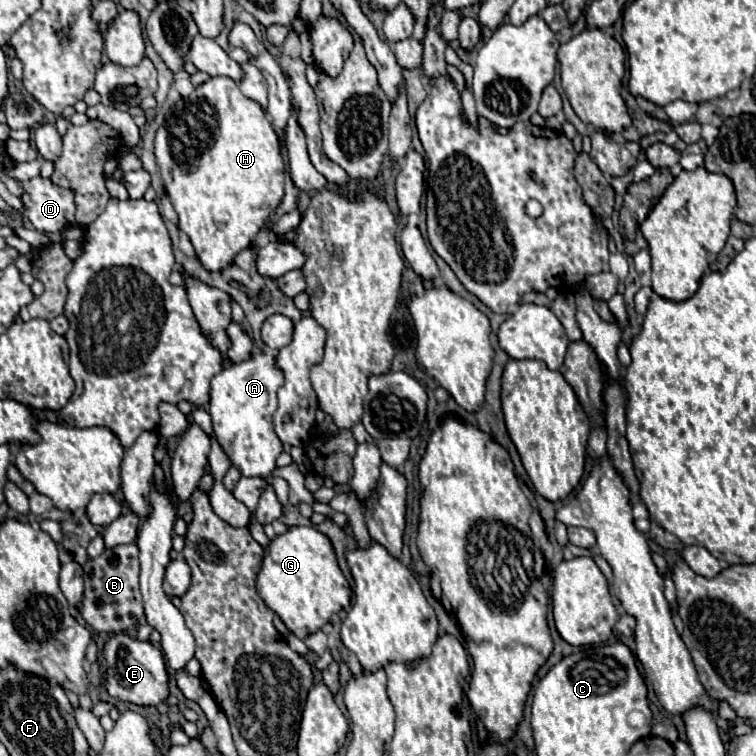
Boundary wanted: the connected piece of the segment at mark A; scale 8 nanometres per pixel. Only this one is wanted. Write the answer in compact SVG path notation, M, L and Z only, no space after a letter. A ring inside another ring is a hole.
M256 352L248 362L224 368L212 378L208 412L212 416L214 438L242 476L268 478L270 472L276 468L274 462L282 452L282 442L274 432L272 414L276 410L276 394L282 384L284 376L276 368L276 360L262 352Z

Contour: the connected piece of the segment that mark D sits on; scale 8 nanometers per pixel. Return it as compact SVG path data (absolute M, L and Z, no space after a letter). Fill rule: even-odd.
M30 178L26 182L18 182L24 190L22 194L22 216L30 220L30 224L38 232L46 234L62 234L68 226L74 226L74 190L62 188L54 184L50 178Z

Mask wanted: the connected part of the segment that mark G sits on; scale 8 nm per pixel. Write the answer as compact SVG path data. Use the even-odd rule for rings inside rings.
M292 526L270 542L256 578L256 590L298 638L320 630L334 612L348 612L350 608L350 586L338 568L330 540L308 526Z

